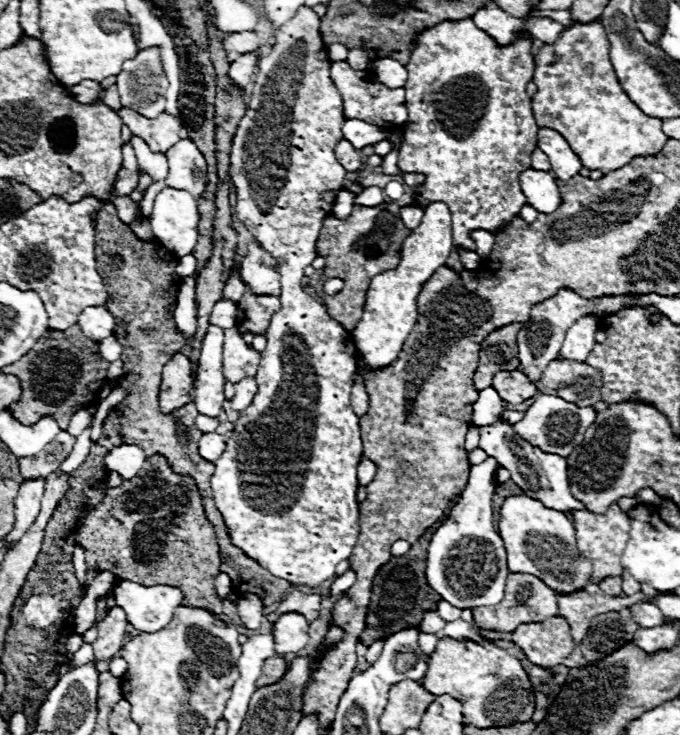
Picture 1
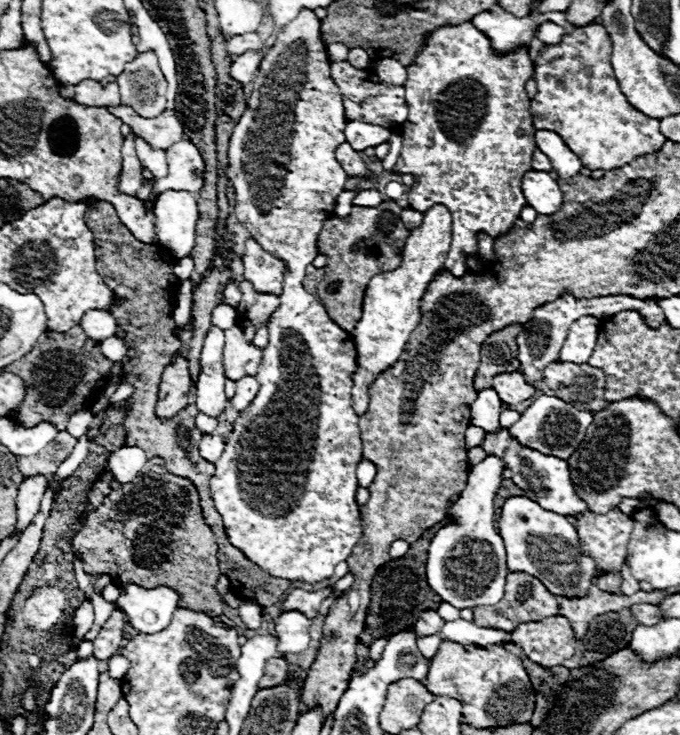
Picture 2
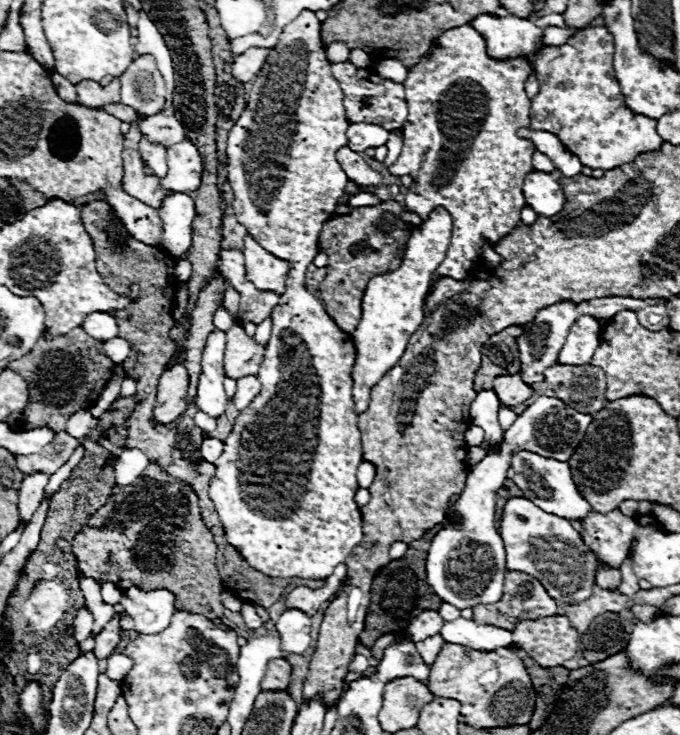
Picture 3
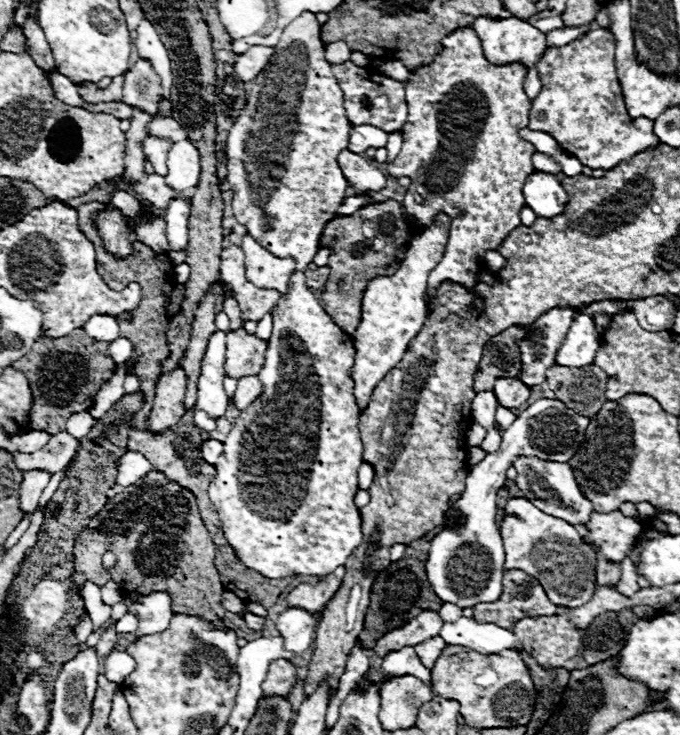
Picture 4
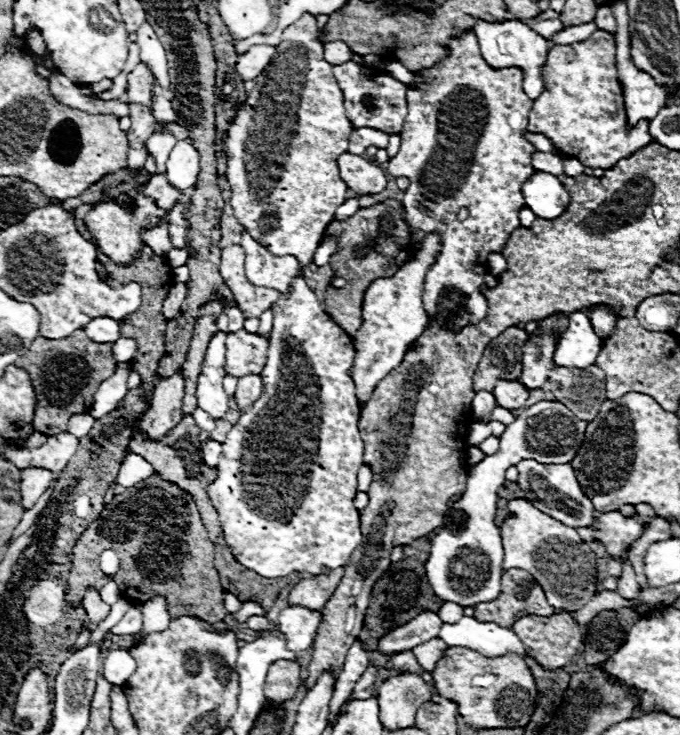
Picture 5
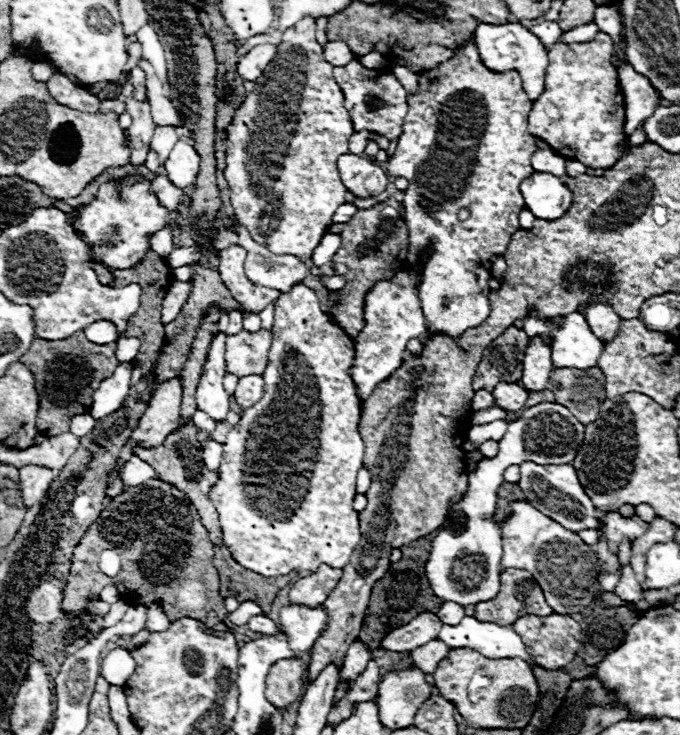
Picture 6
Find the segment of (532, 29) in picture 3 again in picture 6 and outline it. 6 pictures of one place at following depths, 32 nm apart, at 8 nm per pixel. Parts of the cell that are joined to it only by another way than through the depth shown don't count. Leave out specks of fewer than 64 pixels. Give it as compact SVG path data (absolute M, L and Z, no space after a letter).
M482 22L476 26L476 40L478 40L478 52L482 56L482 62L490 70L494 72L504 72L506 68L518 70L530 100L536 100L540 92L544 92L544 68L548 64L548 56L546 56L548 48L542 44L542 40L536 34L532 34L520 22L506 22L506 24Z

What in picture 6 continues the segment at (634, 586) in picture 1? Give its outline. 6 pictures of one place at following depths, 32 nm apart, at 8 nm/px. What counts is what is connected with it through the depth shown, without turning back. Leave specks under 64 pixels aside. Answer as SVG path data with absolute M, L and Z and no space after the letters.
M630 564L622 568L622 576L620 576L620 582L618 582L614 592L618 596L622 596L622 600L630 602L634 608L644 608L646 606L646 602L642 600L642 586L636 582L636 576L634 576Z

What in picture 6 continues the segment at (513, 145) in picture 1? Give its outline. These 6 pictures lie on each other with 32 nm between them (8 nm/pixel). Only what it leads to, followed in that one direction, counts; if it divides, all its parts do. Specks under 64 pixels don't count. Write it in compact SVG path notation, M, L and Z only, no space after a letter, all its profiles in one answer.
M474 40L456 48L450 60L432 70L422 70L418 76L418 92L408 94L404 132L400 134L396 154L388 160L386 170L390 176L404 176L408 180L402 200L404 220L410 232L408 264L418 260L418 254L426 248L430 238L436 240L420 284L420 304L426 316L426 326L430 332L444 332L454 338L466 328L476 328L488 318L490 258L494 254L504 256L510 236L520 228L518 214L524 208L520 184L534 172L530 166L530 156L538 150L526 130L532 100L526 96L522 78L516 70L490 72L484 66Z

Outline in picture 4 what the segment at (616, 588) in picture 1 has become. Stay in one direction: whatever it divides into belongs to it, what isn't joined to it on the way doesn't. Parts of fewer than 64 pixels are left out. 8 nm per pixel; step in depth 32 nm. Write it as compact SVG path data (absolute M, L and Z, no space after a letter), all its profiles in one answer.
M601 555L597 558L596 584L598 586L608 586L608 584L618 584L621 577L620 564L612 563L603 559Z

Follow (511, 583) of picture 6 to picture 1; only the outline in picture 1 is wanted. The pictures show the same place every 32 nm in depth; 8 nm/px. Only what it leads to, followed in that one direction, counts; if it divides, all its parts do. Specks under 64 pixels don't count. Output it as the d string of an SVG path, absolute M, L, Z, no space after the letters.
M510 574L506 580L506 596L500 604L496 606L478 606L472 608L474 614L474 622L478 624L478 628L486 628L486 630L494 630L494 632L514 632L520 624L528 624L528 622L542 622L546 618L558 616L558 606L556 606L556 594L536 576L530 574Z

